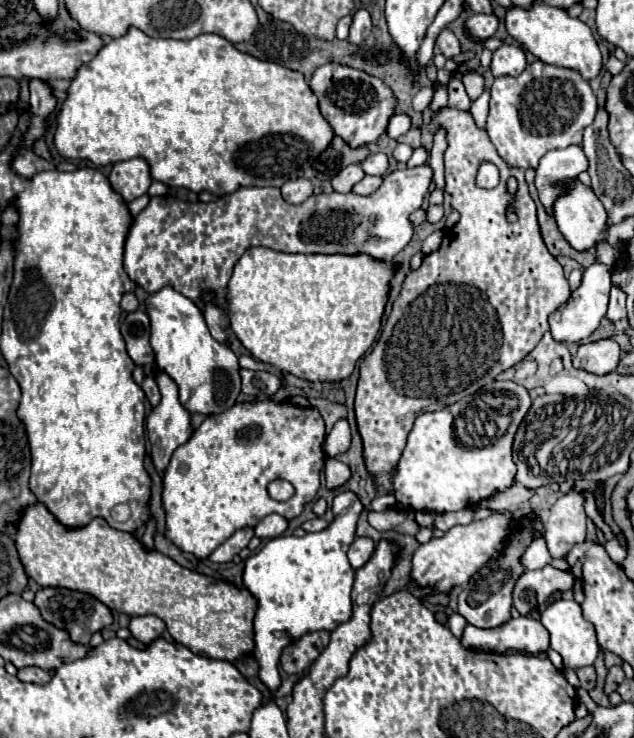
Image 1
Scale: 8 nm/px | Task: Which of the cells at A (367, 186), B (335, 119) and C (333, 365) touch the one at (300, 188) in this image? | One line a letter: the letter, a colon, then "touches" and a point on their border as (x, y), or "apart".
A: apart
B: apart
C: apart

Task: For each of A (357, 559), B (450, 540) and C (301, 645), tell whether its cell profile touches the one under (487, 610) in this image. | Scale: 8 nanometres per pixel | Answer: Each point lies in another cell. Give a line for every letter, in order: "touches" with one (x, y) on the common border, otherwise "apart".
A: apart
B: touches (493, 558)
C: apart

